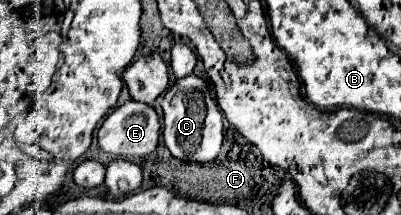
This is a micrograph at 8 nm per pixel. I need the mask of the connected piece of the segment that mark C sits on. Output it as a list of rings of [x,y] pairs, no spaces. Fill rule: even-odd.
[[[191,74],[177,80],[163,96],[163,138],[169,152],[183,162],[211,162],[223,146],[223,114],[203,78]]]

